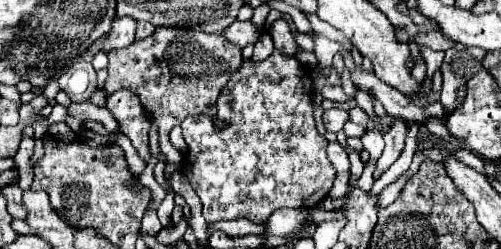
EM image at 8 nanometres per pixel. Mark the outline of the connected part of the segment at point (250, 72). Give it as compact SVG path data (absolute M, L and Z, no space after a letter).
M274 50L262 62L244 60L232 80L216 103L217 119L228 122L228 128L218 130L206 116L190 116L182 126L188 144L182 172L204 204L206 222L248 218L264 224L278 208L318 206L332 188L336 170L326 156L328 142L316 132L310 70L294 56Z

